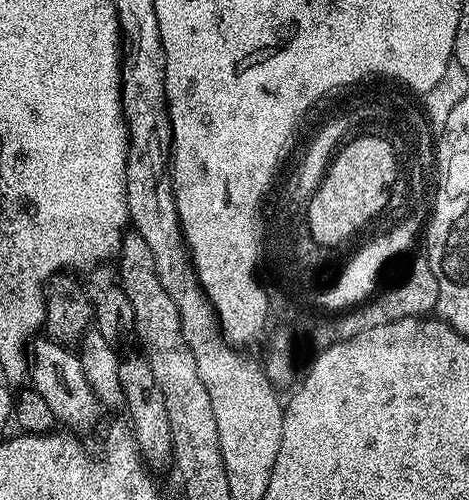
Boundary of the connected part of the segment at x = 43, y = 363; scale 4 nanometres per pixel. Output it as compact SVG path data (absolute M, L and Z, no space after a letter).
M42 335L30 342L28 346L28 381L40 395L40 399L44 399L44 403L48 403L55 422L62 424L63 421L66 424L63 426L79 431L78 429L92 424L97 419L100 406L94 397L92 387L88 387L88 379L84 379L84 367L80 363L78 353L61 345L59 341L51 341L49 336Z

